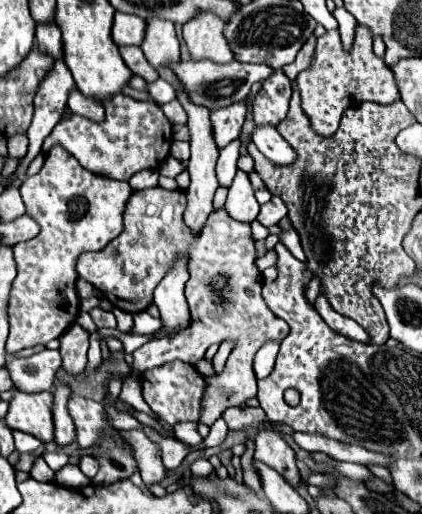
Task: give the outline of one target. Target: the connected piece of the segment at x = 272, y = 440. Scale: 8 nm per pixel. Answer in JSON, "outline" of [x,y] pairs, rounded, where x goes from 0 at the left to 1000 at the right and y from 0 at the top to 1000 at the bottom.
{"outline":[[[618,835],[604,854],[604,885],[609,897],[623,897],[642,912],[652,912],[690,947],[713,947],[713,920],[699,901],[694,874],[666,854],[652,835]]]}

